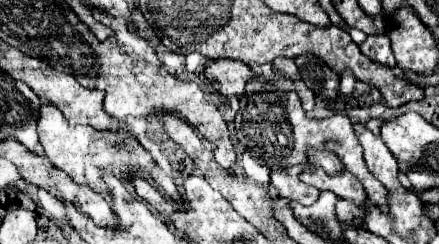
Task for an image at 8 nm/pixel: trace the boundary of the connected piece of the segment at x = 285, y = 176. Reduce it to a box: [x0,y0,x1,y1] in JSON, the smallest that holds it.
[270,165,320,205]

